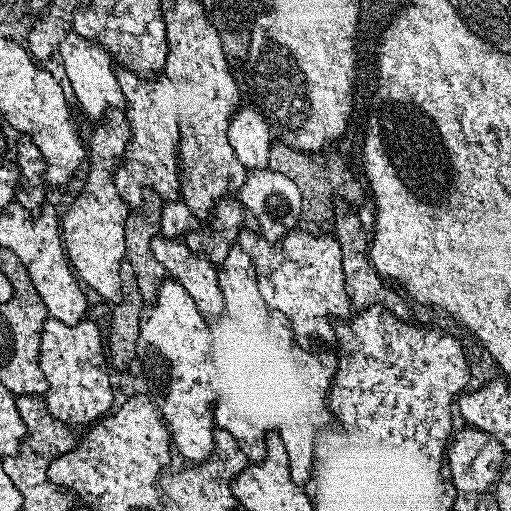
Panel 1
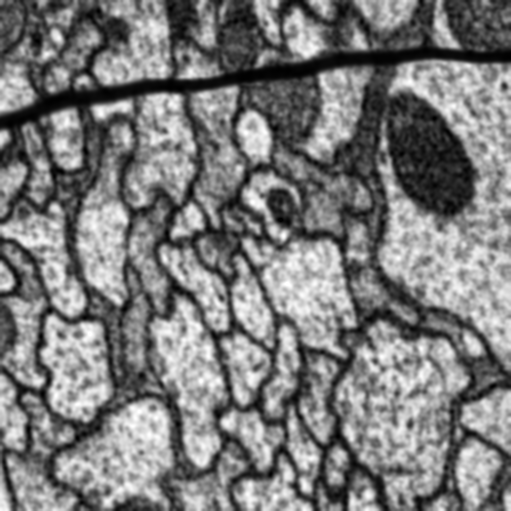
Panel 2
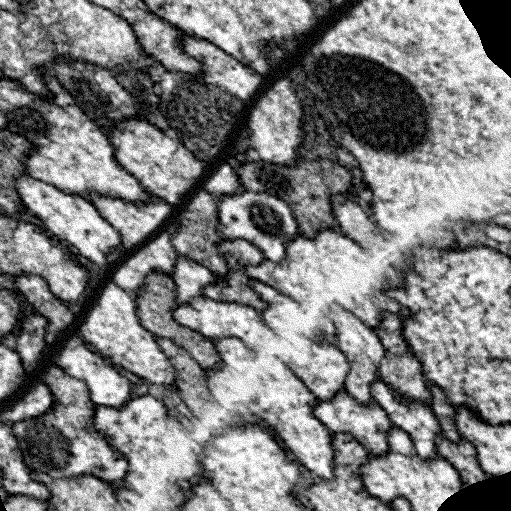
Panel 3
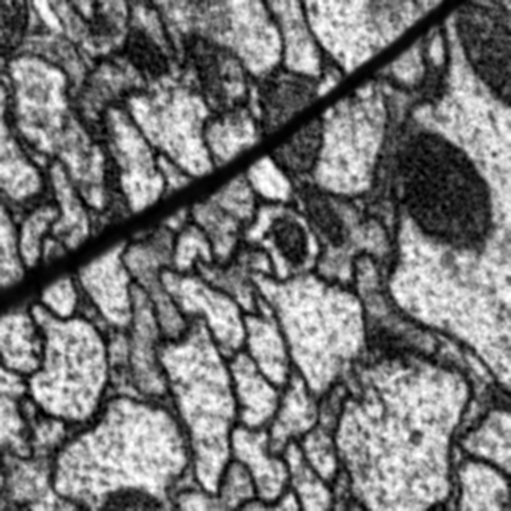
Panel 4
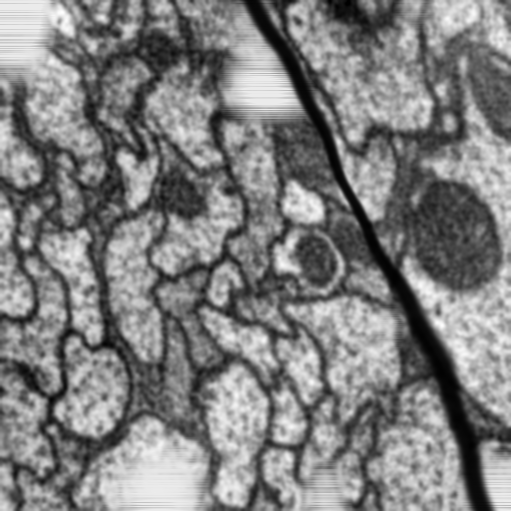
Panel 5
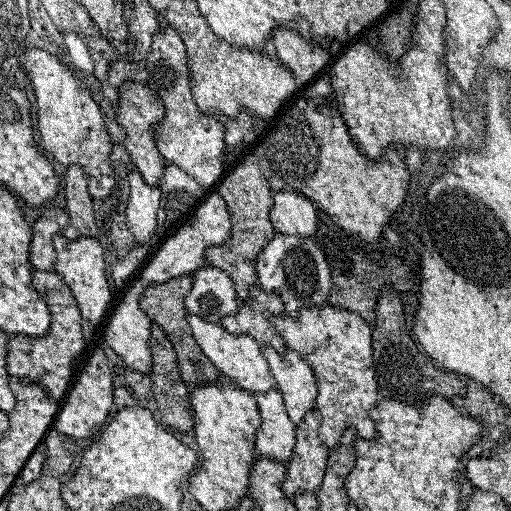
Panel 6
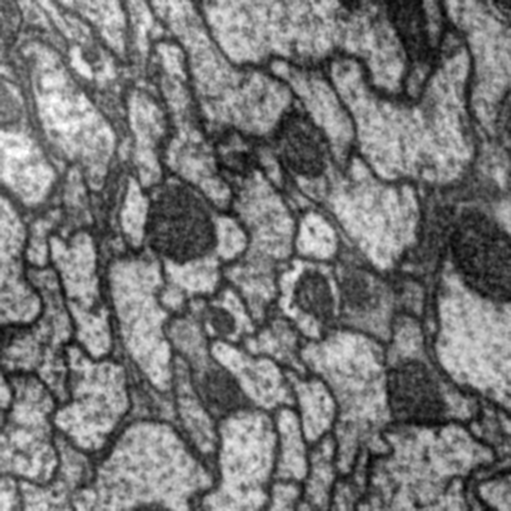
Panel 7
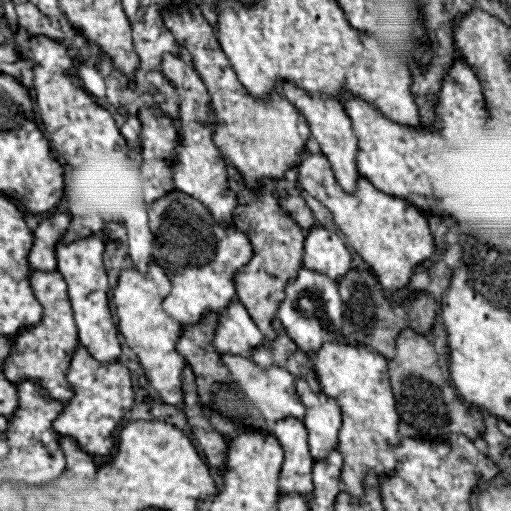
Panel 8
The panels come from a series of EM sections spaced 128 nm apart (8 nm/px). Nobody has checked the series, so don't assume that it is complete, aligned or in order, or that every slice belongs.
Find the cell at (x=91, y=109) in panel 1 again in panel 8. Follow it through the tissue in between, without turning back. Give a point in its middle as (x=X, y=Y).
(x=136, y=219)

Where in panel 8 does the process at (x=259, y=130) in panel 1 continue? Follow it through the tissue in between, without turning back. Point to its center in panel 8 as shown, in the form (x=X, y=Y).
(x=324, y=250)

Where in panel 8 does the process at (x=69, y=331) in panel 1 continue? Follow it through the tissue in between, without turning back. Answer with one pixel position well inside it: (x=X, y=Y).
(x=103, y=393)

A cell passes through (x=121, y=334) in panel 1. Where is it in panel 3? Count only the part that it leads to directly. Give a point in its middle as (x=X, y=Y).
(x=190, y=385)

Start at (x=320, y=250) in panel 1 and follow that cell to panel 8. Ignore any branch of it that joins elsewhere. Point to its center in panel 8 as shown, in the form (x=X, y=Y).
(x=357, y=377)

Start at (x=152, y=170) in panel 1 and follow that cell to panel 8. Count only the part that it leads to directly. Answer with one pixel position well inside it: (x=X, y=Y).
(x=200, y=257)

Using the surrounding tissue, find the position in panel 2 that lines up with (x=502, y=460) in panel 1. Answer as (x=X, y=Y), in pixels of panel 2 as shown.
(x=501, y=457)

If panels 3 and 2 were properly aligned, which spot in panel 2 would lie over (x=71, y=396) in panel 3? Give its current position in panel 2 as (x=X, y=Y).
(x=38, y=296)

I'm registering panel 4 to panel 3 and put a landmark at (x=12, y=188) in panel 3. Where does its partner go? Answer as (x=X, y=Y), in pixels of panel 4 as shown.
(x=85, y=82)

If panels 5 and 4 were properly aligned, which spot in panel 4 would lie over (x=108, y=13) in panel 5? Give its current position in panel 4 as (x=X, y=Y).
(x=108, y=30)

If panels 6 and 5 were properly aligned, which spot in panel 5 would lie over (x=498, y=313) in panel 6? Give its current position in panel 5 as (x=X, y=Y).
(x=479, y=328)

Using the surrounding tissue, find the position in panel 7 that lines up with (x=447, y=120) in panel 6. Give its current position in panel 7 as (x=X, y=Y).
(x=455, y=127)

